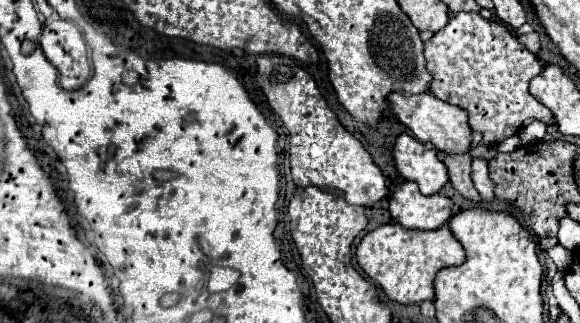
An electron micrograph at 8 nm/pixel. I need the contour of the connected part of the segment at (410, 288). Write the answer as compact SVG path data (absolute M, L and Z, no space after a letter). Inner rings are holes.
M385 224L363 236L357 246L357 262L361 270L383 288L387 298L399 304L419 304L435 298L433 280L437 272L465 262L465 252L447 226L423 232L407 230L399 224Z

